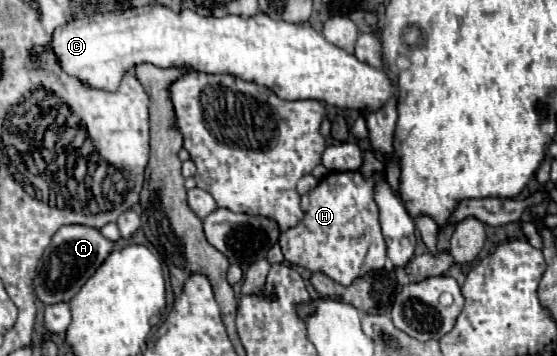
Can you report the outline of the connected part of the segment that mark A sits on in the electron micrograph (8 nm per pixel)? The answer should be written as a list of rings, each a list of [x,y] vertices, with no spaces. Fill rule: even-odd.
[[[62,226],[50,246],[44,250],[44,256],[40,258],[36,278],[34,278],[34,290],[36,296],[44,304],[56,304],[56,302],[68,302],[80,286],[94,274],[94,270],[104,262],[104,258],[112,252],[114,242],[106,240],[96,228],[90,226]]]

